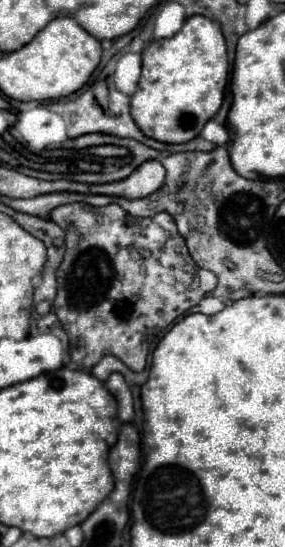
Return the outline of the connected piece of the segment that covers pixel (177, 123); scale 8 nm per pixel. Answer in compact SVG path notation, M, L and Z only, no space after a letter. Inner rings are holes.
M191 16L173 38L151 42L143 50L141 58L143 58L143 72L141 72L139 88L131 96L131 116L135 124L141 128L145 136L155 138L159 142L181 144L193 140L203 130L203 126L217 114L225 96L229 61L221 26L205 16Z

